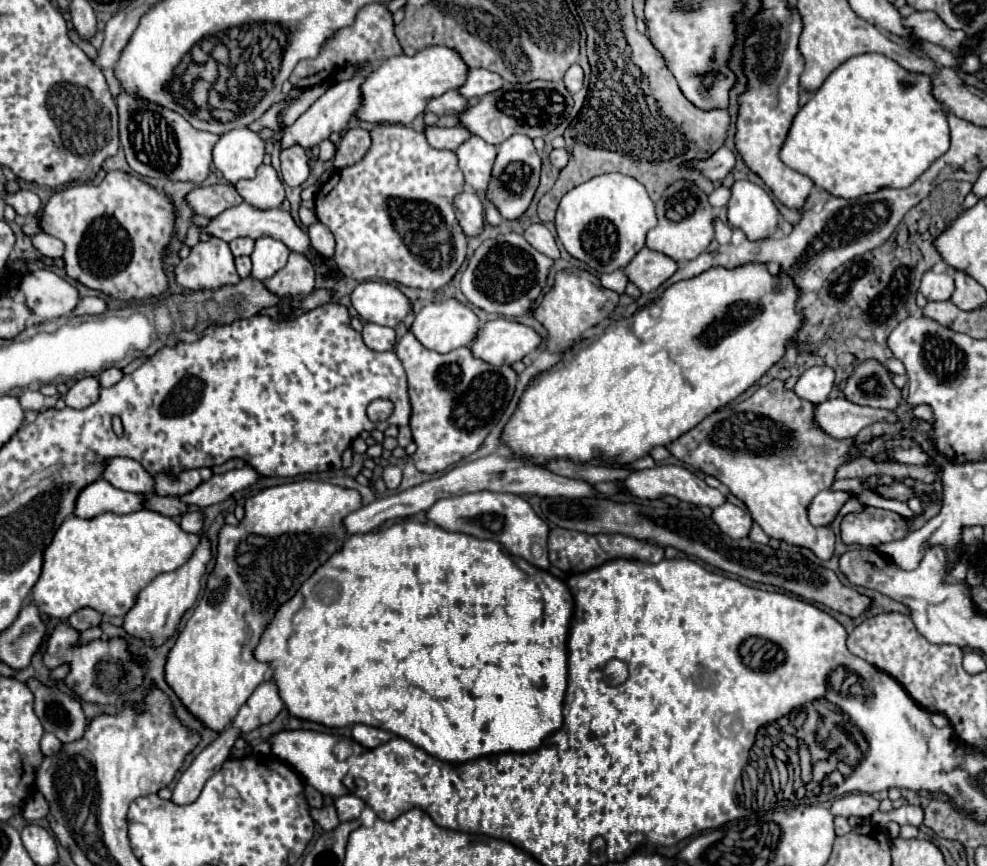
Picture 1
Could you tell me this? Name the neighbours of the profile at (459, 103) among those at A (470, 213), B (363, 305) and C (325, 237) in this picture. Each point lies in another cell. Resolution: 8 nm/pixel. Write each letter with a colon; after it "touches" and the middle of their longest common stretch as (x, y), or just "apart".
A: apart
B: apart
C: apart

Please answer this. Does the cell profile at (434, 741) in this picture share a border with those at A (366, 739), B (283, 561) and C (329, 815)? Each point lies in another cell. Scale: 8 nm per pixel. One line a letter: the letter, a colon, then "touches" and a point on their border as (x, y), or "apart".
A: touches (374, 726)
B: touches (287, 602)
C: apart

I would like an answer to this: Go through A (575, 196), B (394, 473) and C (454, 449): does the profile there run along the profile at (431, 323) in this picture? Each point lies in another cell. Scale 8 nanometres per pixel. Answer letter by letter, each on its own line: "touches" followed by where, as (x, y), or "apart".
A: apart
B: apart
C: touches (434, 350)

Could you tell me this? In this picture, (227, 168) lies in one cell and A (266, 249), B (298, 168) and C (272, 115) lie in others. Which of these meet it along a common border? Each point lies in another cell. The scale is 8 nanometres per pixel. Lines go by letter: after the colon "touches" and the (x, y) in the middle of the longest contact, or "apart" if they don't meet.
A: apart
B: apart
C: touches (252, 130)

